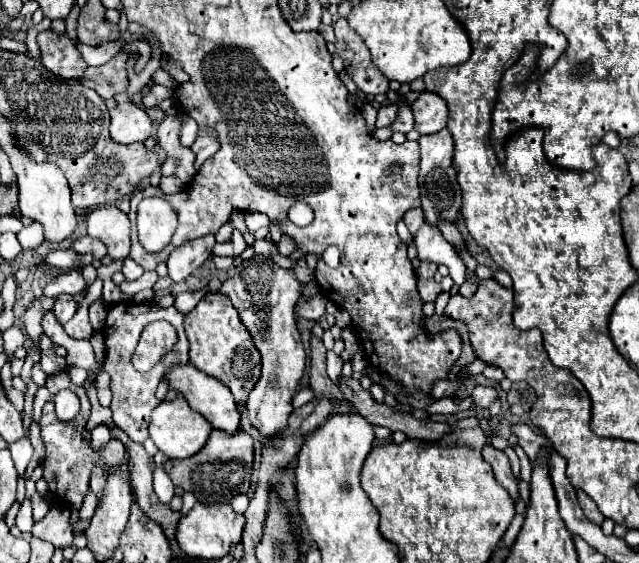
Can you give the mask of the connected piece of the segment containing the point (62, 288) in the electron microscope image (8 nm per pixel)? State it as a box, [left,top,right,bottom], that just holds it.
[45,272,89,298]

